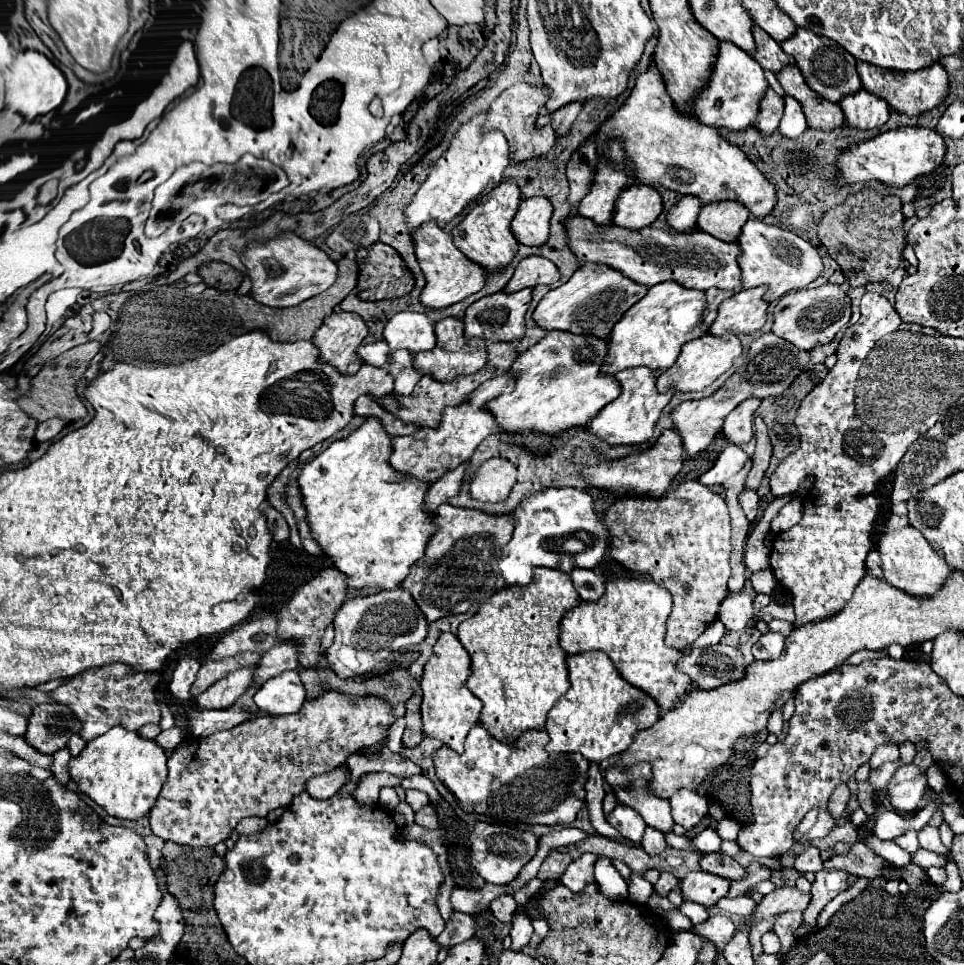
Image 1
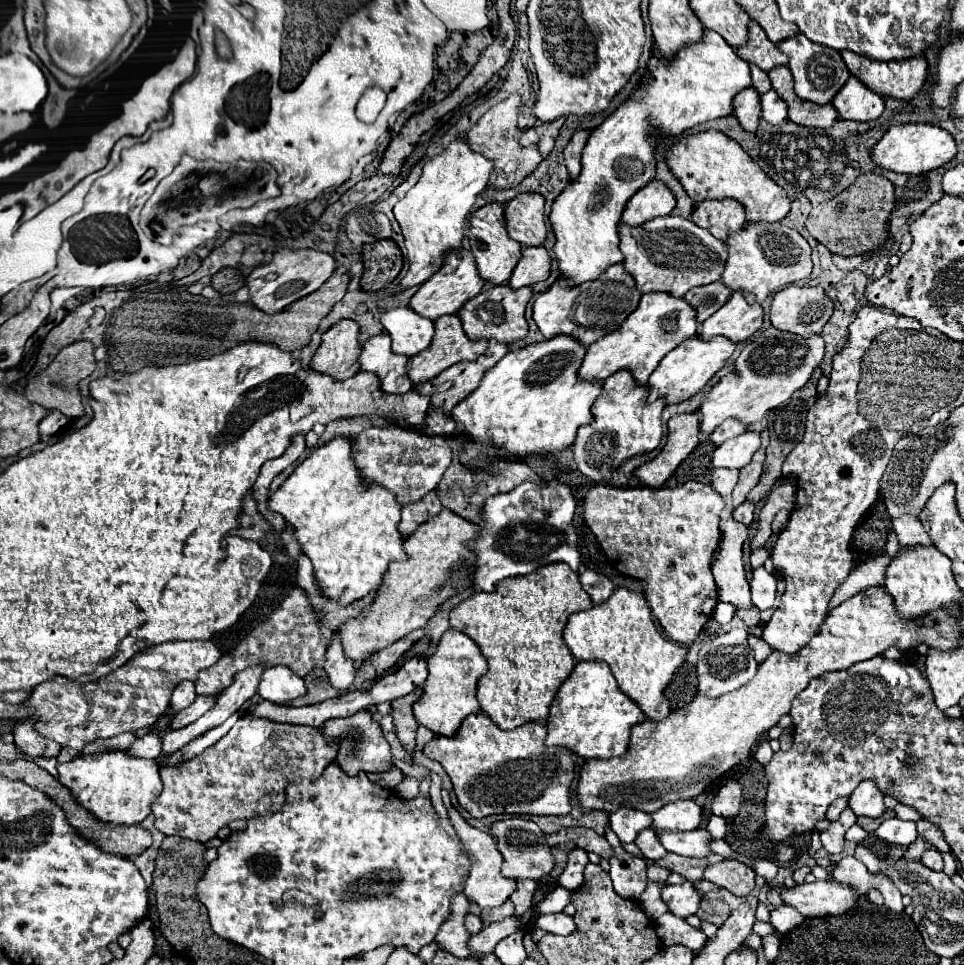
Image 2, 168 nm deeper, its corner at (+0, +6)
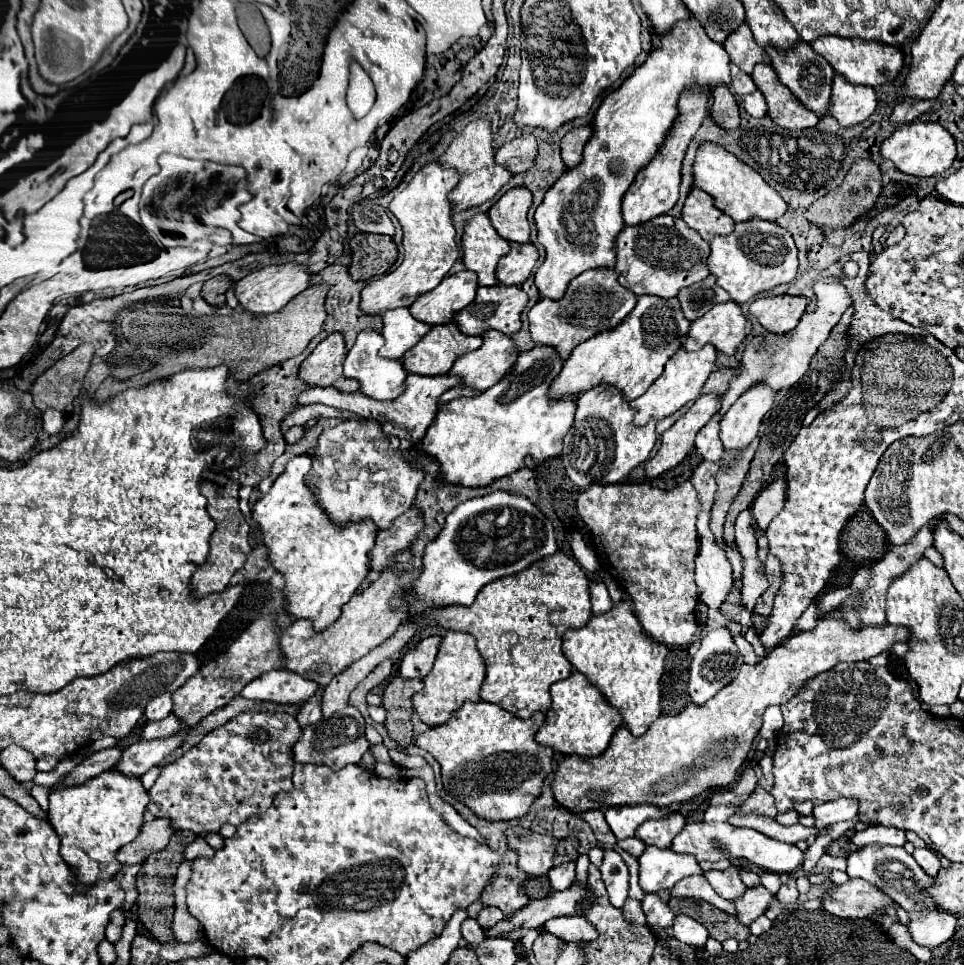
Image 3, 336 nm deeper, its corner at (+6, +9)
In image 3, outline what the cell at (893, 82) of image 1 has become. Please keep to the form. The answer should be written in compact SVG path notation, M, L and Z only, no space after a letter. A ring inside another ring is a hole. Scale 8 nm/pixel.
M839 36L819 38L819 40L811 42L811 46L815 52L821 52L821 56L825 56L825 60L835 68L837 74L845 76L853 84L875 88L875 86L893 82L903 70L903 54L895 46L875 44L875 42L865 42L865 40L839 38Z

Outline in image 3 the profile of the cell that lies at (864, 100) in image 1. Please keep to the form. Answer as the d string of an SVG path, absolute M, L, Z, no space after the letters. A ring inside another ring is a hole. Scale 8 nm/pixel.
M841 74L833 78L829 114L841 126L865 122L875 112L875 92L869 86L855 86Z

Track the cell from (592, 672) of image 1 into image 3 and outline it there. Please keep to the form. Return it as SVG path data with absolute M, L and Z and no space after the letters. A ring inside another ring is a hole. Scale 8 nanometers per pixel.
M573 670L569 678L559 680L551 686L551 700L551 708L547 712L543 726L535 734L535 740L543 746L553 748L555 752L593 758L605 752L609 740L623 724L621 710L613 708L609 700L603 696L603 692L595 684L591 684L585 674L577 670Z

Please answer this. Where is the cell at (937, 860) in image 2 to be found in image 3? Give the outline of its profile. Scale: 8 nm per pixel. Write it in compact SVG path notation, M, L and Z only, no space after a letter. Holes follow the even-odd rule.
M915 848L913 858L917 860L917 864L919 864L929 876L937 876L937 872L941 870L939 856L937 856L933 850L929 850L929 848Z

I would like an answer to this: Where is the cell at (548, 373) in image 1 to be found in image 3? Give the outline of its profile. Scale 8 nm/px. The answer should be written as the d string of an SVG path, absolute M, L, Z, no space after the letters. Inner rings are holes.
M535 346L519 352L511 372L489 390L443 404L421 440L421 448L439 460L441 478L447 484L487 486L523 468L527 456L535 462L559 456L565 432L573 426L577 410L577 396L557 400L547 396L561 366L563 360L553 346Z

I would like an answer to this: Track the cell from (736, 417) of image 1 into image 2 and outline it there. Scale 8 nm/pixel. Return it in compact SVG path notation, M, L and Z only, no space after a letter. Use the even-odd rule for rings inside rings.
M727 419L727 421L723 421L711 435L709 435L709 439L711 439L711 443L713 445L721 445L723 441L727 441L727 439L731 439L731 437L737 437L739 433L743 433L747 427L743 427L743 423L735 423L735 419Z

